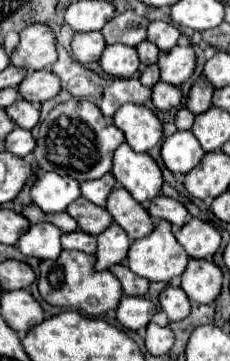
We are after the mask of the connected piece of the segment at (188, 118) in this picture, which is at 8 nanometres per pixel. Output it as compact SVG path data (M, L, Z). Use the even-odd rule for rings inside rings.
M180 108L174 122L176 122L178 130L190 130L192 124L194 124L194 114L188 108Z

